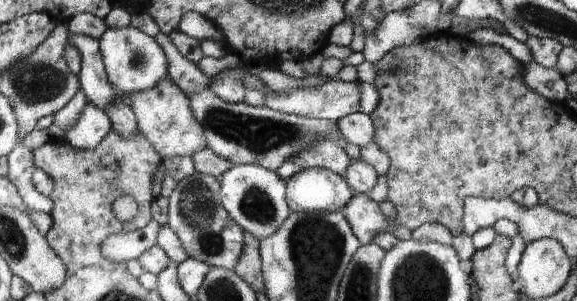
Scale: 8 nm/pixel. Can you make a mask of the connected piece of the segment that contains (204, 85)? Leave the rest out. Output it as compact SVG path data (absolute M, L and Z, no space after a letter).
M159 34L155 40L165 55L168 76L184 93L196 93L200 89L208 89L213 84L212 77L205 76L197 64L185 60L177 52L168 35Z

